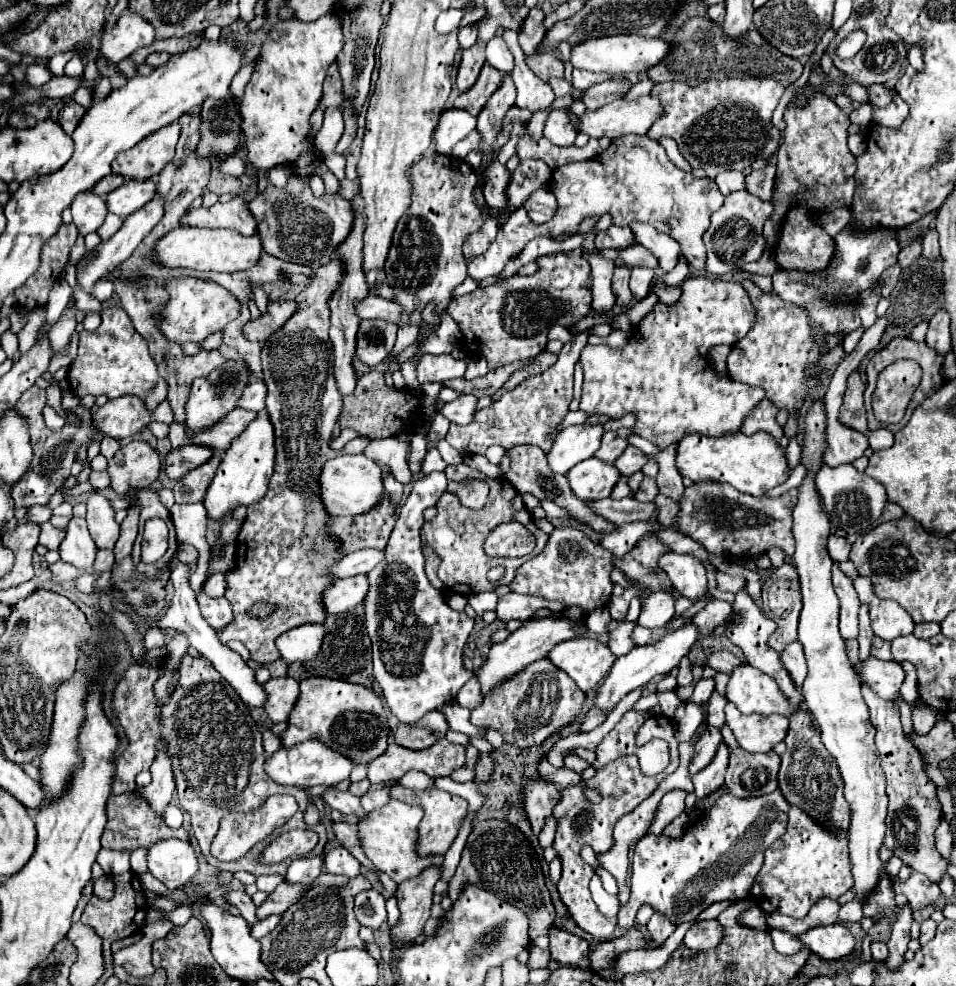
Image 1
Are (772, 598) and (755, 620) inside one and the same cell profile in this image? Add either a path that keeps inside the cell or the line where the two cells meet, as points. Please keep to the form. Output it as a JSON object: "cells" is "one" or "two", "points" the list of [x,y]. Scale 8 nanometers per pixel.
{"cells":"two","points":[[759,603],[765,617],[777,623],[777,630],[767,641],[767,645],[781,655]]}

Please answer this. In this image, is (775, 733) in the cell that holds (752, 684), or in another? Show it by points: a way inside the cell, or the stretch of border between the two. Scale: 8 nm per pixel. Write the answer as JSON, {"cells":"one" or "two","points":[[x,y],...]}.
{"cells":"two","points":[[728,702],[736,705],[737,709],[744,714],[760,713],[767,716],[776,713],[790,716]]}

